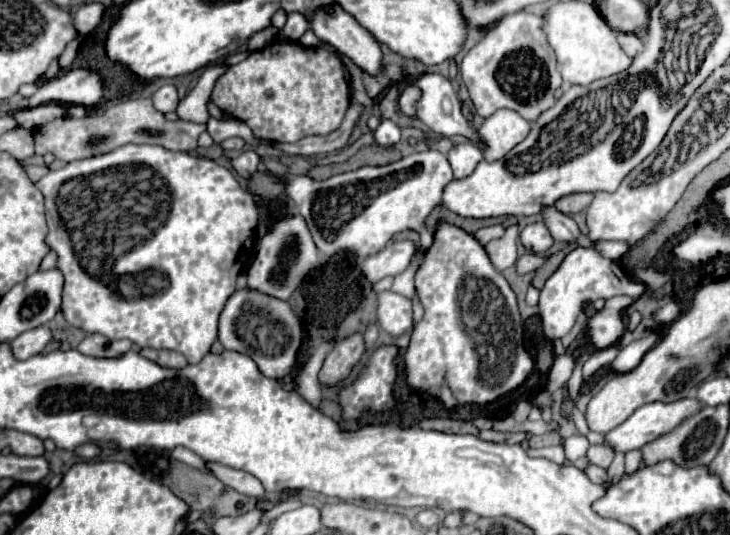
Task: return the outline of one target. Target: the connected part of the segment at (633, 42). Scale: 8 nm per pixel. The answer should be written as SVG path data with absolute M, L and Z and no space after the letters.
M617 34L617 42L619 42L619 46L625 50L625 54L629 54L631 58L643 48L643 42L635 36L635 34Z

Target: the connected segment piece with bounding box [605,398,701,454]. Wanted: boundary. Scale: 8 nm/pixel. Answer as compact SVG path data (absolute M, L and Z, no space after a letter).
M685 398L685 400L677 400L677 402L671 402L671 404L663 404L663 402L651 402L651 404L645 404L641 408L637 408L623 424L619 424L617 428L613 428L611 432L605 434L605 444L611 446L613 450L617 452L629 452L629 450L637 450L641 446L645 446L647 442L671 432L677 424L681 424L685 418L693 416L695 412L699 412L701 404L699 400L695 398Z

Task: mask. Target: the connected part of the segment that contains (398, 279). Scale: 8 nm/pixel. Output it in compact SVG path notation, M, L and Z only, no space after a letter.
M421 250L421 252L413 258L413 262L407 266L405 272L401 272L401 274L395 276L395 282L393 282L393 286L391 286L393 292L403 294L403 296L407 296L407 298L411 298L411 296L415 294L415 282L413 282L413 278L415 278L421 262L423 262L423 256L425 256L425 250Z

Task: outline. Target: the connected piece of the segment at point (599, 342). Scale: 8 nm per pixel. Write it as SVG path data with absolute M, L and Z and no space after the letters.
M615 296L615 298L607 300L603 310L599 310L593 318L587 320L589 338L597 350L617 344L617 340L623 336L623 332L625 332L623 310L631 302L633 302L633 298L629 298L629 296Z

